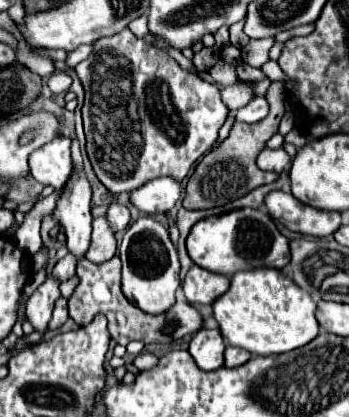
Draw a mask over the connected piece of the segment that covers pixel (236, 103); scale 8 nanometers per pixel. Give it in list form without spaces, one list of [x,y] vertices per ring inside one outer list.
[[[237,83],[237,85],[221,89],[221,97],[225,99],[225,103],[231,111],[237,111],[239,107],[245,107],[255,97],[255,93],[253,93],[251,83]]]

